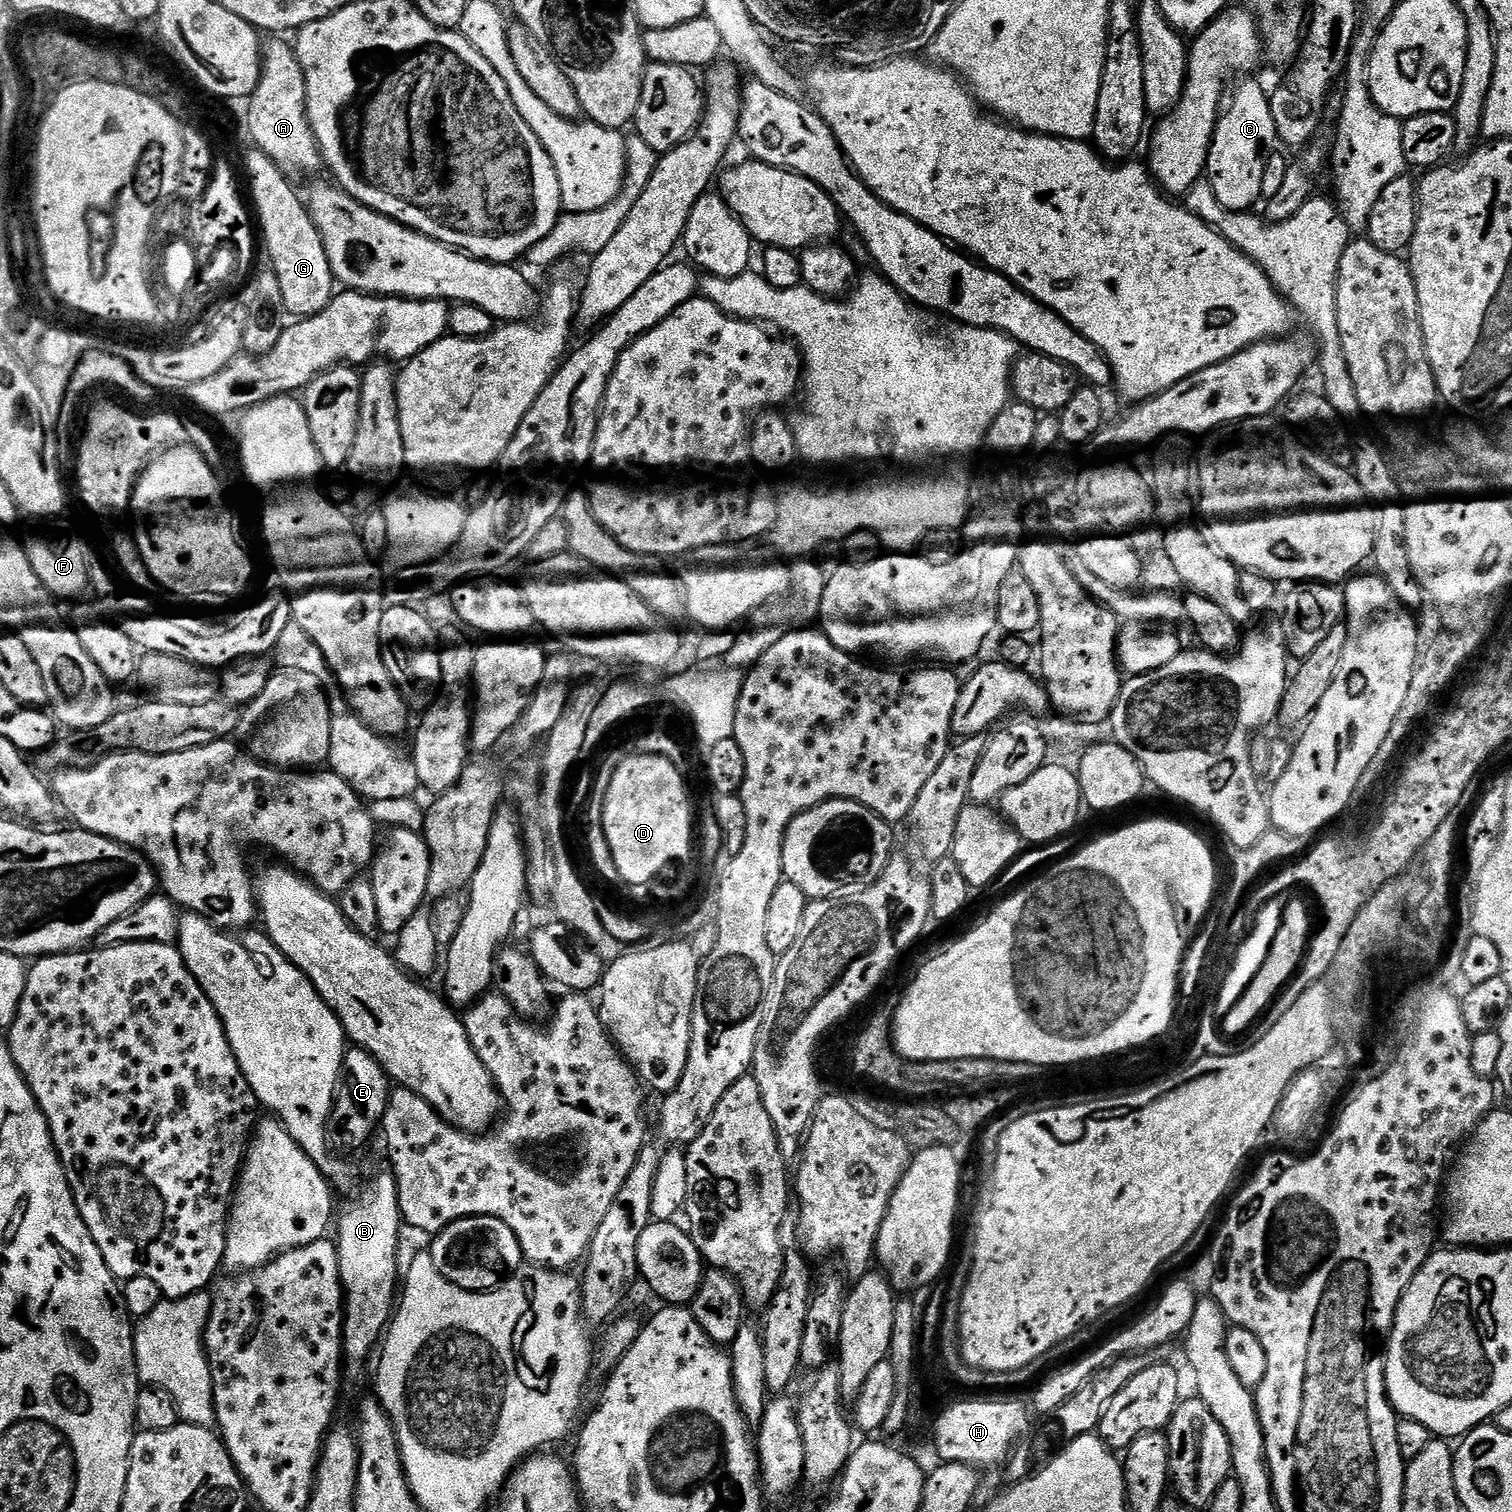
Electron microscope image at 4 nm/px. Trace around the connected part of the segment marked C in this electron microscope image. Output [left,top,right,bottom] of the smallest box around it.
[1206,78,1278,212]

